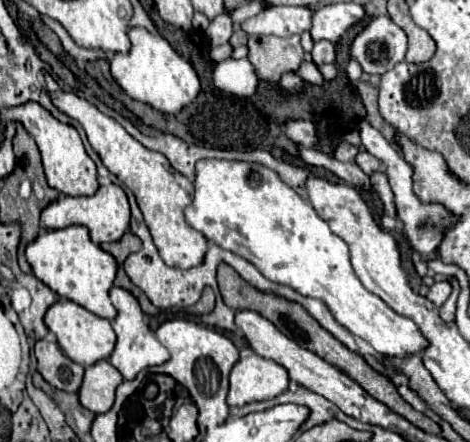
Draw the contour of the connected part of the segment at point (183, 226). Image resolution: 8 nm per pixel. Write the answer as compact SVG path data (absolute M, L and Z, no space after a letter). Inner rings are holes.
M43 71L43 75L45 75L47 93L49 93L53 105L61 113L65 113L71 119L81 123L93 151L101 157L103 165L133 191L161 259L169 267L177 267L177 269L189 269L189 267L195 267L197 263L201 263L203 255L207 251L207 241L199 231L193 231L193 227L189 227L183 217L183 209L193 199L193 183L187 177L183 177L179 171L175 171L163 153L143 147L115 119L103 115L87 99L83 99L75 93L63 91L47 71Z

